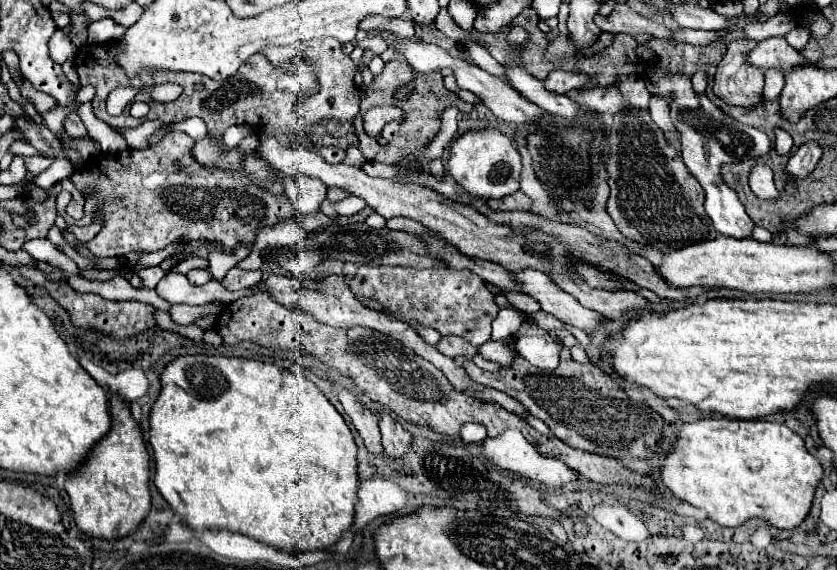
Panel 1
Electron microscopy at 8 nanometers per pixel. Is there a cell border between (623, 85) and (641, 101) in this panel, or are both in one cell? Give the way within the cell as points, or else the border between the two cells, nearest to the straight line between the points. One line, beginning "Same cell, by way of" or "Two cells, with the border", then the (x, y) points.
Same cell, by way of (635, 90)

